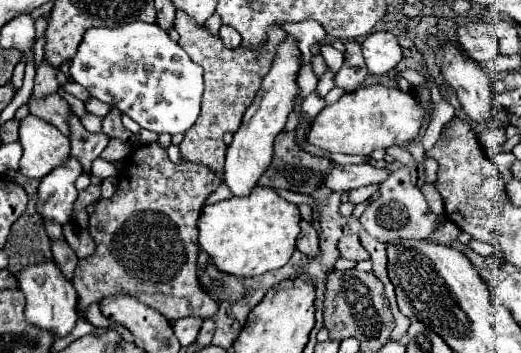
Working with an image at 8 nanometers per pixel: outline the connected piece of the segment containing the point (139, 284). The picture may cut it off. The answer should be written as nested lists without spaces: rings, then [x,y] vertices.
[[[150,143],[136,147],[126,165],[118,173],[118,189],[110,199],[100,199],[90,215],[90,233],[96,241],[96,253],[80,259],[76,267],[74,289],[78,293],[78,309],[82,319],[86,321],[86,307],[92,303],[100,303],[106,297],[114,295],[130,295],[140,303],[160,311],[168,321],[176,321],[182,317],[200,317],[210,319],[218,313],[218,303],[210,301],[210,297],[202,291],[198,283],[198,217],[204,201],[216,187],[220,185],[220,177],[206,169],[206,165],[198,163],[182,163],[174,165],[168,159],[168,153],[160,147],[160,143]]]

